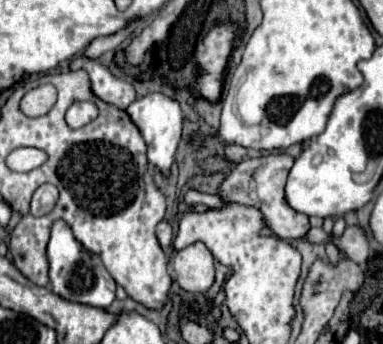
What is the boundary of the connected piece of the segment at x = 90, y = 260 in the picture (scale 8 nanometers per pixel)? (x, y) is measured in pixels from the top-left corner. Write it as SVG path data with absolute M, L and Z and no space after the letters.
M55 220L51 226L51 238L47 244L47 260L49 260L49 284L51 290L69 300L95 308L107 308L115 300L115 280L105 270L101 258L89 250L85 250L73 236L71 226L63 220Z

